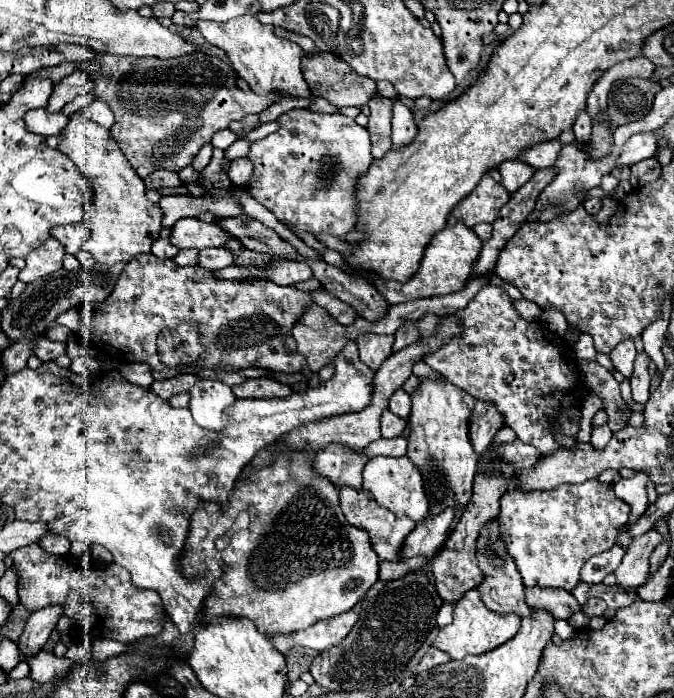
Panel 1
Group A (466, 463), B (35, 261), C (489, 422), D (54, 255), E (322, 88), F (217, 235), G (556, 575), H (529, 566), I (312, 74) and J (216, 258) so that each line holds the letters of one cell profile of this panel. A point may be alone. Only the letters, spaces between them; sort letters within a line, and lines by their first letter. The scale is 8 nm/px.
A
B D
C
E I
F
G H
J

